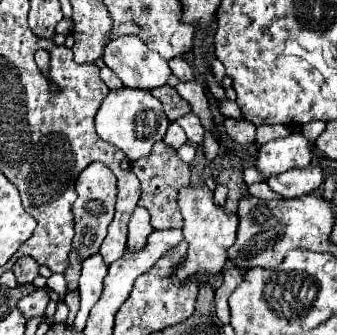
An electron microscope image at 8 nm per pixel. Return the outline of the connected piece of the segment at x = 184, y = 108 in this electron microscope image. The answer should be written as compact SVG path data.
M169 85L151 89L151 93L153 93L153 97L157 97L163 103L163 111L165 111L169 121L175 121L177 117L181 117L181 115L191 111L191 105L183 97L179 97L179 93Z

